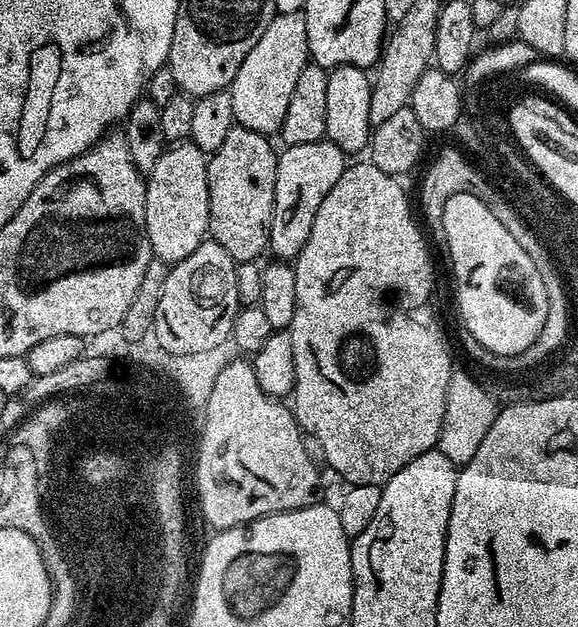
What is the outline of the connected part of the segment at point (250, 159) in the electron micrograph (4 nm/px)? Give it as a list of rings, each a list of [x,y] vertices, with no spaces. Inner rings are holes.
[[[234,126],[227,133],[227,138],[223,141],[223,146],[219,146],[219,150],[215,150],[207,160],[207,182],[209,183],[209,231],[208,235],[219,246],[223,246],[223,250],[227,250],[227,254],[231,254],[231,258],[235,262],[242,260],[257,260],[260,252],[263,253],[269,246],[269,231],[271,230],[271,218],[273,217],[273,203],[275,202],[275,174],[277,173],[277,157],[278,149],[273,149],[269,145],[270,137],[263,132],[256,132],[240,126]]]

